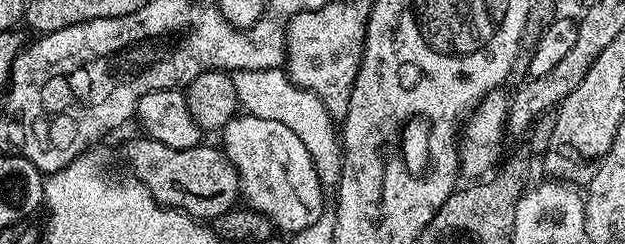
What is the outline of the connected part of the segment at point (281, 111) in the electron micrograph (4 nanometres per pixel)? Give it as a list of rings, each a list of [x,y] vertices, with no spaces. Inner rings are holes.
[[[256,69],[258,73],[258,102],[250,98],[250,82],[246,82],[246,98],[238,98],[239,105],[245,113],[258,116],[262,120],[279,121],[287,125],[296,136],[300,137],[304,146],[335,146],[334,150],[340,147],[337,131],[329,127],[332,122],[330,114],[324,108],[323,102],[310,90],[300,89],[285,75],[281,69],[264,70]]]

